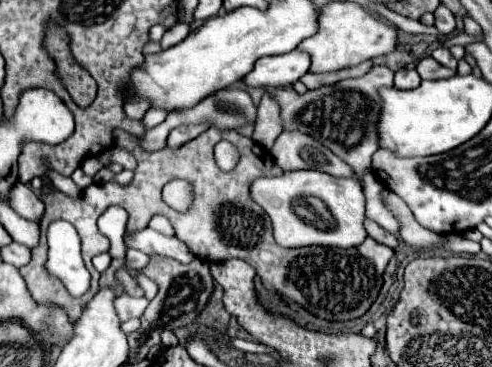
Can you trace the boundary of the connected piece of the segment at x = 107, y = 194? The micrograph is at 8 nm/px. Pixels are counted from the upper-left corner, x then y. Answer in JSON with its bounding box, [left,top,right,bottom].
[19,128,393,322]

